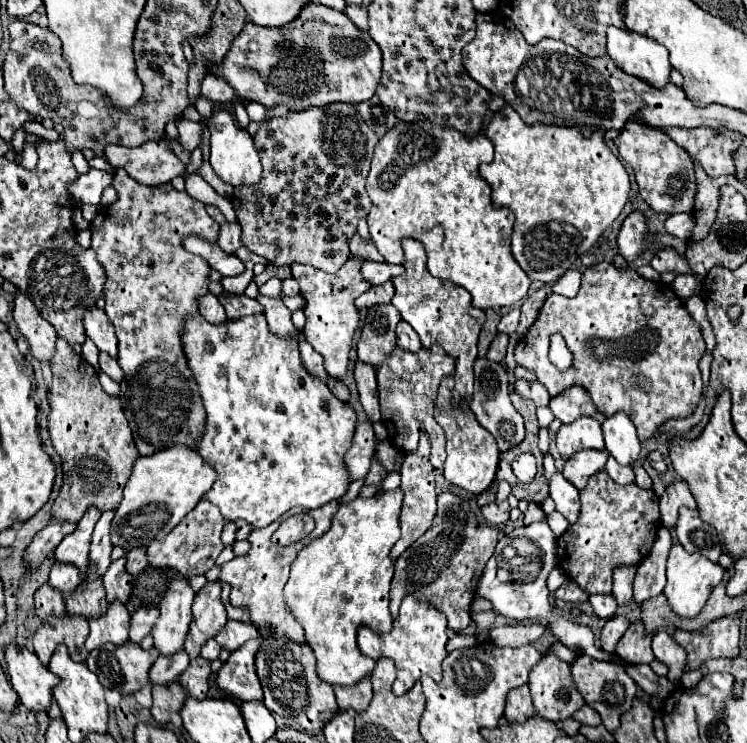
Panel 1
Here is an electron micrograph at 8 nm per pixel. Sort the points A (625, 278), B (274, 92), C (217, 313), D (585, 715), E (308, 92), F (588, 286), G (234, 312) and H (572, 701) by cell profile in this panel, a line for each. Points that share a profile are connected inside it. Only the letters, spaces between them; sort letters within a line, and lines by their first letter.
A F
B E
C
D
G
H

